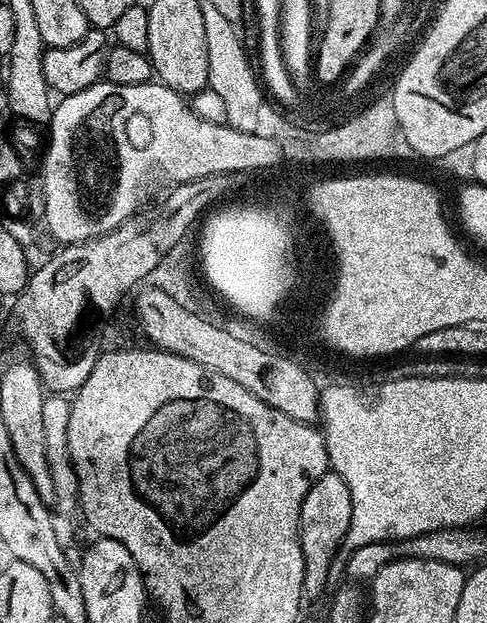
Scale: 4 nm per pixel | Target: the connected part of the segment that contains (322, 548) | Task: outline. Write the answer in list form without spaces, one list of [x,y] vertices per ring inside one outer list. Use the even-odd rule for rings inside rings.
[[[332,472],[319,476],[319,480],[313,482],[313,487],[303,500],[299,524],[305,569],[304,597],[317,598],[329,582],[329,573],[333,570],[333,557],[336,556],[337,549],[342,549],[345,534],[351,524],[351,491],[347,488],[347,480]]]

